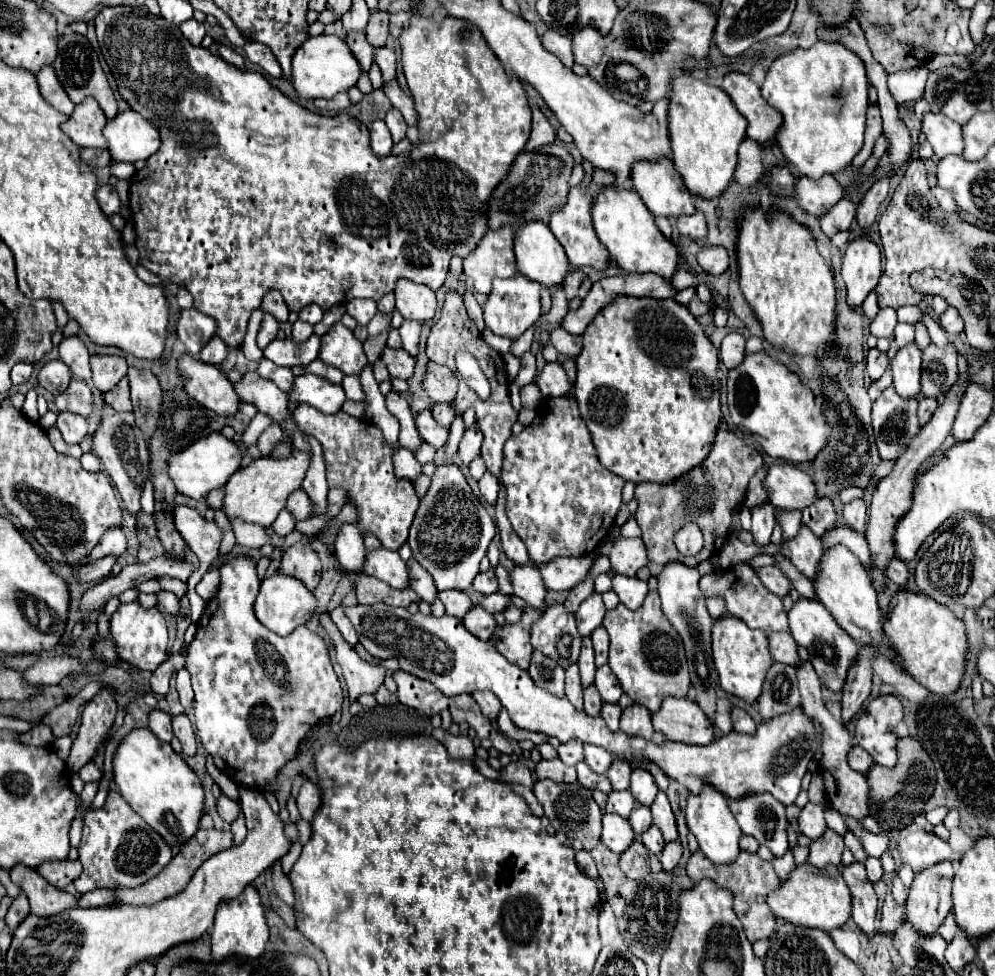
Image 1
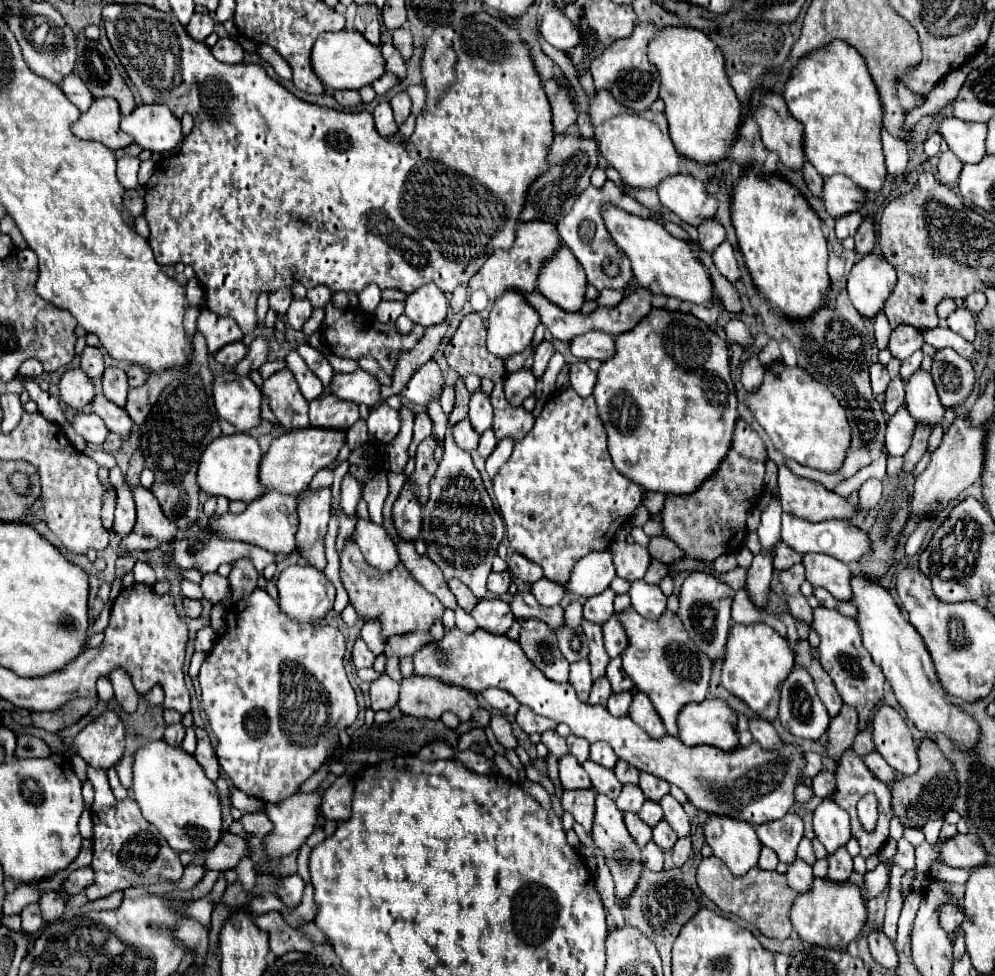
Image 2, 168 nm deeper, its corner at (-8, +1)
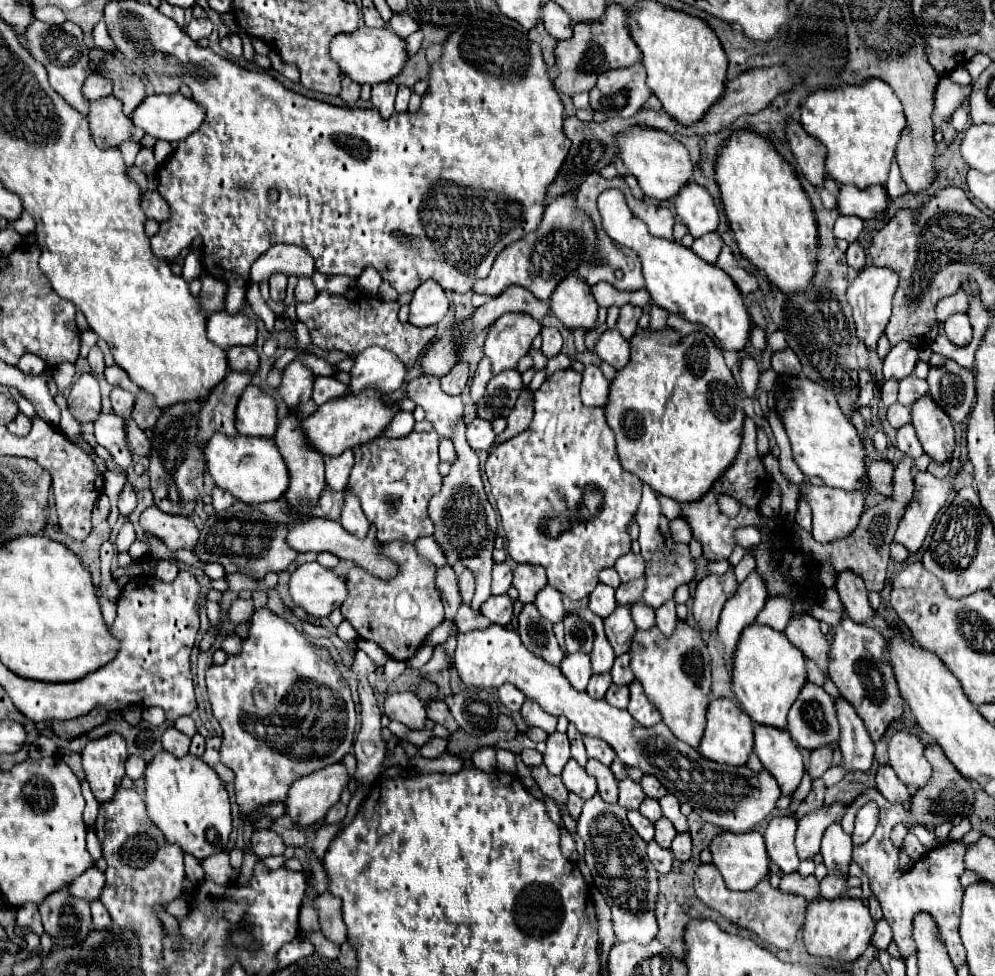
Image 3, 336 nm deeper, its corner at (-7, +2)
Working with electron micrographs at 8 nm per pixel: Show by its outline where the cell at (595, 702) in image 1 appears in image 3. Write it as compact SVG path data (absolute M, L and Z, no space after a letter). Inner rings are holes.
M604 672L604 674L592 674L586 692L588 692L592 698L604 698L606 690L610 688L610 684L612 684L610 672Z

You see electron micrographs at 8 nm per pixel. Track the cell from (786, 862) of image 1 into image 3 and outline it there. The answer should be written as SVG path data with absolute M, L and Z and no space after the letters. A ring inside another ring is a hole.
M798 872L782 876L782 880L780 880L780 890L790 892L790 894L798 894L798 896L806 898L808 902L814 902L814 900L820 898L816 876L800 876Z

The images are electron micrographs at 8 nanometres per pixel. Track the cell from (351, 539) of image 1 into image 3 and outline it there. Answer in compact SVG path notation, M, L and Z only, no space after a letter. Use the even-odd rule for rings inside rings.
M352 450L342 452L340 456L324 456L326 466L326 484L336 492L342 492L350 478L350 468L354 466Z

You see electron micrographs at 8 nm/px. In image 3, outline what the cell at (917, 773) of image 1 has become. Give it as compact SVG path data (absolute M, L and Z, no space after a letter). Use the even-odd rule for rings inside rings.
M928 744L924 754L926 754L926 760L930 760L932 764L934 774L932 774L932 780L914 794L914 800L910 802L910 820L924 826L938 826L938 824L950 822L958 814L968 816L974 804L972 784L954 768L952 762L948 762L946 754L942 754L942 748L938 744Z

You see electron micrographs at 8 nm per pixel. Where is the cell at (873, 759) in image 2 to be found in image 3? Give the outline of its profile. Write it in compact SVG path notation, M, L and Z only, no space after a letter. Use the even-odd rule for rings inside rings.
M880 766L876 774L876 788L890 804L908 804L912 792L898 780L896 772L890 766Z

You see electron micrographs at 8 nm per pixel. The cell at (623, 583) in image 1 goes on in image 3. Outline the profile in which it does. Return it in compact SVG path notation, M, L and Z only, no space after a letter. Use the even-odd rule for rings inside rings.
M668 600L668 602L664 602L664 604L656 610L656 626L658 626L658 630L660 630L666 638L670 638L672 632L674 632L674 628L676 628L676 622L678 622L676 604L674 604L674 600Z

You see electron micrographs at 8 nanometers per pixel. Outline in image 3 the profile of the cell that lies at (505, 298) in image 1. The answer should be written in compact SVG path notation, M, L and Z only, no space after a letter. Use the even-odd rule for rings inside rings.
M504 314L488 330L484 354L492 360L492 372L498 374L516 368L518 360L532 348L534 336L540 334L540 324L526 314Z

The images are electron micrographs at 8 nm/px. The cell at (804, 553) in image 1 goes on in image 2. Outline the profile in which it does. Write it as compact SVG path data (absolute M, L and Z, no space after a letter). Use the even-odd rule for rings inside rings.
M819 553L803 555L803 565L807 581L813 587L825 587L833 597L843 601L851 599L851 585L849 585L851 569L847 565Z

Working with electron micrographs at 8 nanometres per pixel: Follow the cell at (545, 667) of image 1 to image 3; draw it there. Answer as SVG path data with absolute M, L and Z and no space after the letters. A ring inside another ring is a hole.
M524 604L520 616L518 616L518 634L526 648L534 652L536 656L542 656L550 664L560 664L564 654L556 642L552 624L538 612L534 604Z

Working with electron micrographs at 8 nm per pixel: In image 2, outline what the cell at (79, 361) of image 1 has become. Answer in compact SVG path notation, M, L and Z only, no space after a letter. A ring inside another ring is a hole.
M85 347L85 351L79 355L81 357L81 369L87 373L87 377L95 379L101 377L105 367L103 367L103 355L97 347Z

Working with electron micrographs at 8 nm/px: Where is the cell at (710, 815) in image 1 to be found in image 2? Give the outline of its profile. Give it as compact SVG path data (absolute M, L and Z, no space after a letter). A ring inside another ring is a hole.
M711 813L703 825L703 833L713 855L723 859L737 877L757 865L761 843L751 823Z

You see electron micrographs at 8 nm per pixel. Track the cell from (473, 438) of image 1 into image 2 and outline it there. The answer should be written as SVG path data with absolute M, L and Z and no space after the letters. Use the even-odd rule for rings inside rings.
M481 391L471 395L469 403L469 419L473 425L473 431L477 435L483 435L487 429L493 427L493 409L489 397L485 397Z

